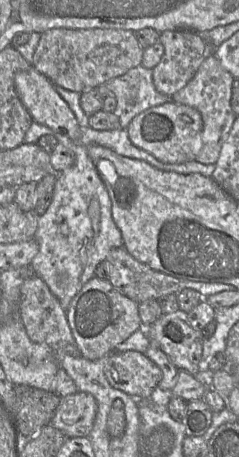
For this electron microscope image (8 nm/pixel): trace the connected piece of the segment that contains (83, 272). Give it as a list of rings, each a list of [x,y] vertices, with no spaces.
[[[54,85],[55,90],[66,101],[81,127],[80,141],[74,141],[62,133],[56,133],[49,127],[34,122],[25,134],[24,143],[37,143],[44,135],[54,135],[58,143],[71,150],[74,154],[73,165],[57,174],[53,199],[47,211],[38,218],[38,229],[35,239],[39,252],[33,258],[30,266],[49,287],[58,299],[62,308],[67,311],[74,296],[95,276],[97,265],[107,260],[109,252],[114,248],[124,247],[121,231],[112,218],[112,205],[109,193],[102,181],[94,163],[87,153],[86,146],[91,143],[109,148],[119,155],[142,160],[163,171],[173,171],[180,174],[199,173],[211,177],[215,164],[205,165],[196,161],[181,164],[166,164],[152,154],[142,150],[129,139],[126,129],[94,130],[89,125],[89,117],[80,105],[81,93]]]

